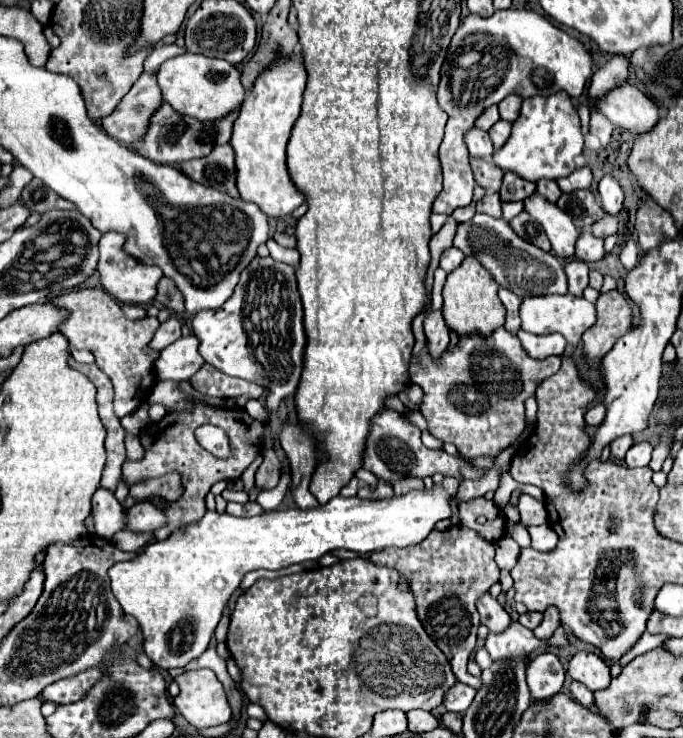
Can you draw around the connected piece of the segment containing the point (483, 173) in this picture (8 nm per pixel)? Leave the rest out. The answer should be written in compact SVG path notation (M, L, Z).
M471 157L471 167L473 167L473 175L475 181L489 193L489 191L499 191L501 187L501 179L503 179L503 171L483 159L475 159Z

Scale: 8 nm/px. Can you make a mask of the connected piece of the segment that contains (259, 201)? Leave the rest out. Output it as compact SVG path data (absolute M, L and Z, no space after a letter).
M301 53L295 57L275 61L271 69L261 73L241 103L241 115L235 119L231 147L235 151L237 191L243 201L259 205L267 217L285 217L303 203L303 195L297 193L289 179L285 165L285 147L291 135L291 127L301 113L301 95L305 91L305 67Z

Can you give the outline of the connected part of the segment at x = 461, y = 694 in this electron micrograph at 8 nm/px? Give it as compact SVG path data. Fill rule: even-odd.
M455 683L447 693L445 693L445 701L443 705L447 707L447 711L455 711L455 713L463 713L475 697L475 689L463 683Z

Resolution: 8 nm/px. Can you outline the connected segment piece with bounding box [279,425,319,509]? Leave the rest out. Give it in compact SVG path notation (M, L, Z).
M299 425L285 427L281 431L279 439L281 439L283 451L289 457L289 465L291 465L291 495L293 495L293 501L301 509L313 509L313 505L319 505L309 491L311 473L317 465L315 441Z

